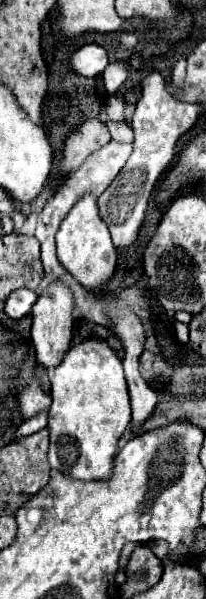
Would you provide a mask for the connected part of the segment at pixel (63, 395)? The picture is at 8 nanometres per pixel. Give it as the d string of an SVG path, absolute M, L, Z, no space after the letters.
M83 340L75 344L63 358L61 366L55 368L51 378L51 398L53 404L49 408L49 464L59 470L67 478L73 480L109 480L113 476L113 460L119 452L119 438L129 428L131 422L131 406L129 406L129 390L123 374L123 364L117 354L103 340Z

